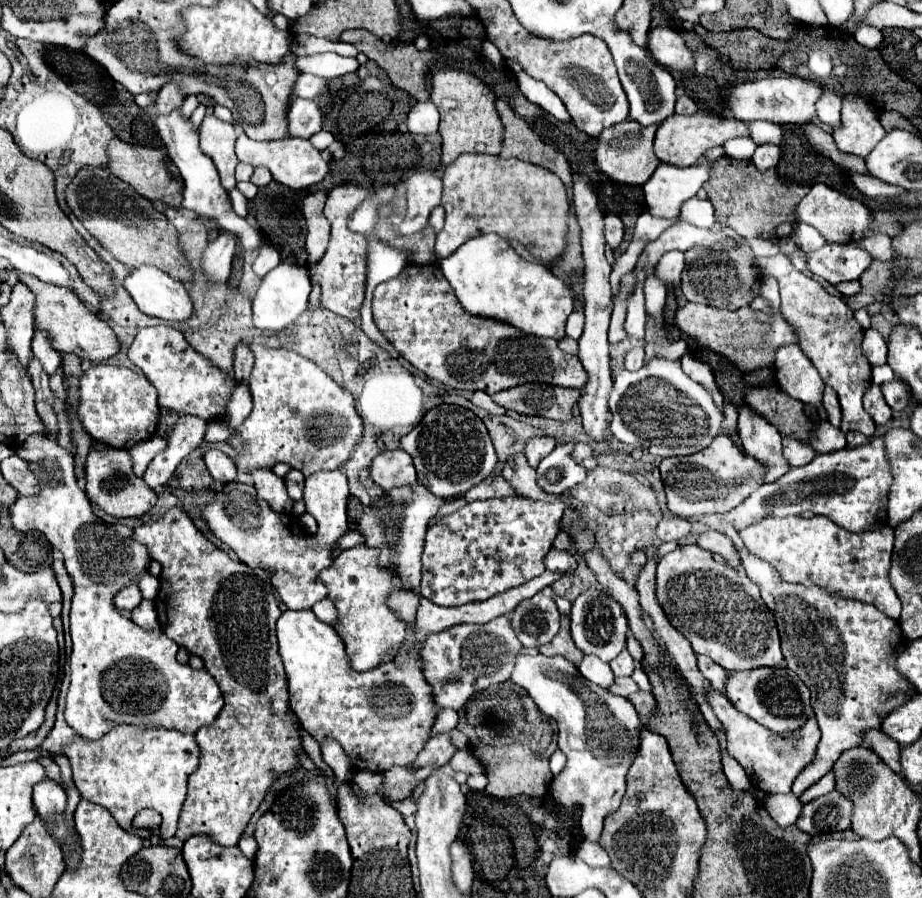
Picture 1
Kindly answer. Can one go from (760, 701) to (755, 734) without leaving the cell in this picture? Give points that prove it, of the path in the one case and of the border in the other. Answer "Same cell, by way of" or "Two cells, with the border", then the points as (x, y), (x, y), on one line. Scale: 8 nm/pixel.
Two cells, with the border (724, 693), (727, 699), (741, 713), (748, 715), (758, 724), (765, 725), (771, 731), (784, 733), (785, 731), (796, 730)

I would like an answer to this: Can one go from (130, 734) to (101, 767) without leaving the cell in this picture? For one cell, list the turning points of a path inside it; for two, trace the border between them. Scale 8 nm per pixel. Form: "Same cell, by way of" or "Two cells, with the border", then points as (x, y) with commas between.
Same cell, by way of (117, 744)

